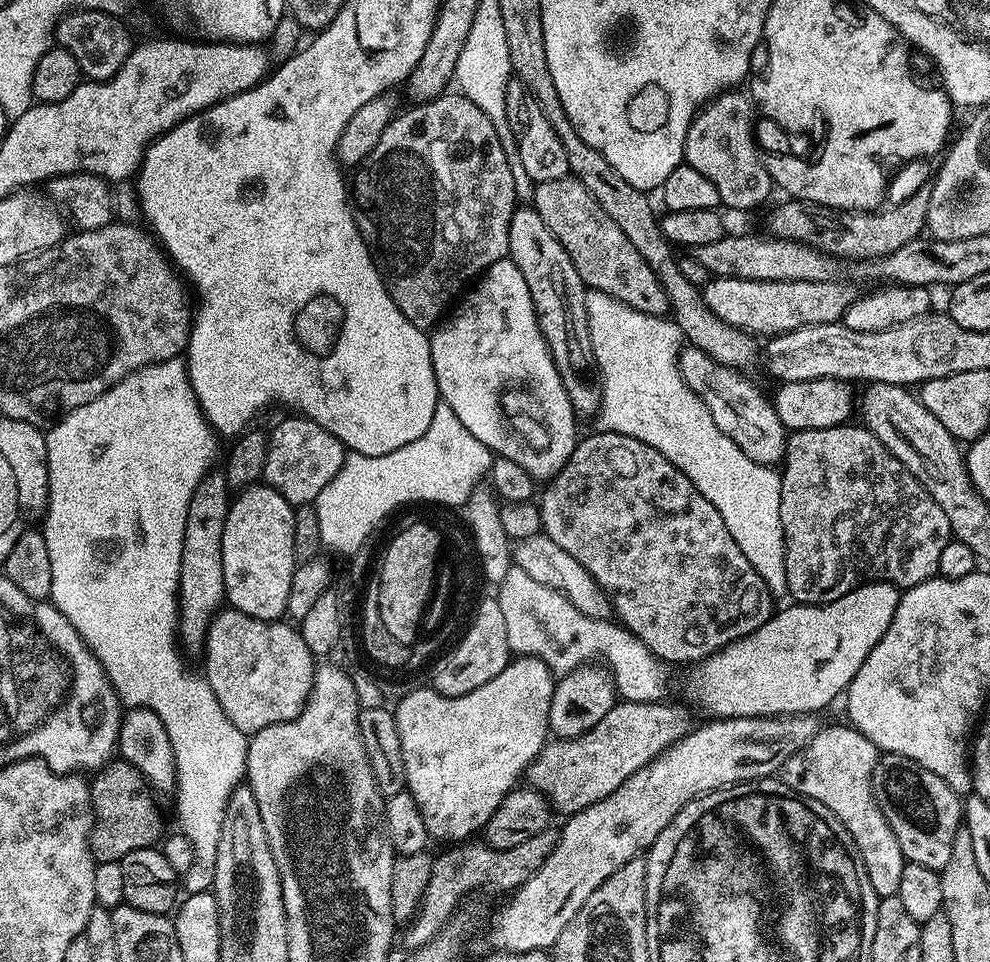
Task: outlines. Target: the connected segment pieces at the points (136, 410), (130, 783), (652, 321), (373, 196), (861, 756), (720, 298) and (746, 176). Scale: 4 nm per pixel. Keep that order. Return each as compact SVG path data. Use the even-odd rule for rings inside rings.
M177 358L174 360L167 360L161 364L149 364L146 368L139 368L137 372L132 373L131 376L126 377L124 380L120 380L119 383L113 386L108 392L102 393L98 398L94 398L94 402L86 402L86 406L78 406L78 410L73 412L67 412L65 416L60 417L47 429L46 439L48 442L48 507L42 517L42 533L46 542L46 549L49 551L50 556L50 571L52 582L52 592L50 595L51 603L55 604L56 609L70 622L70 626L74 626L74 630L78 630L78 634L88 644L88 648L99 658L100 664L103 665L105 671L108 673L109 679L115 685L117 691L121 695L121 699L132 706L139 706L147 708L149 712L153 712L158 716L162 722L162 726L166 726L166 734L170 734L170 746L174 750L174 762L176 763L176 795L178 794L178 806L180 808L180 828L179 831L186 838L190 838L190 842L195 847L195 854L197 859L193 864L190 871L183 873L182 876L182 888L185 893L191 894L193 892L207 892L211 889L214 882L214 870L216 869L216 859L218 858L218 838L222 834L222 818L224 817L224 807L228 805L228 799L230 794L236 785L241 783L242 775L245 766L248 763L248 742L249 737L242 731L238 730L238 726L234 726L234 722L230 722L230 718L226 718L226 710L222 710L222 706L218 706L218 698L214 698L214 690L210 690L207 679L203 675L197 674L195 676L192 672L187 672L184 669L184 660L180 657L180 652L176 649L176 628L178 632L178 613L180 611L180 571L182 570L182 542L184 541L184 535L186 534L186 510L190 510L190 498L194 494L194 490L198 490L198 482L202 482L202 478L213 467L212 455L216 452L216 440L209 423L204 418L204 412L200 408L199 402L196 400L191 386L188 384L188 370L183 359Z
M123 760L109 763L102 771L95 775L92 786L92 794L89 793L91 822L88 831L88 848L95 863L104 863L106 861L119 861L131 850L138 850L151 847L155 842L156 818L150 814L149 806L144 804L140 798L140 784L142 785L139 773L131 764Z
M593 292L584 293L588 334L592 347L592 358L595 371L598 373L598 392L600 388L600 424L601 429L626 434L630 438L638 438L638 442L646 442L646 446L654 446L658 454L662 454L722 514L722 522L726 530L730 530L730 538L738 542L738 550L746 554L746 562L758 570L762 582L773 597L784 596L788 591L786 582L786 554L784 553L784 535L782 534L782 518L780 517L780 478L775 467L754 462L741 448L718 426L714 426L714 418L710 418L710 410L701 402L700 396L684 384L678 365L678 353L682 347L682 335L679 326L672 318L651 316L642 310L634 310L626 306L618 298L610 298L610 294Z
M441 94L427 102L420 102L417 108L412 108L409 112L401 111L393 116L392 121L386 126L386 130L382 130L382 138L378 138L378 146L374 146L374 150L370 150L370 154L355 169L356 181L351 181L350 184L350 203L353 207L352 213L356 219L356 225L362 238L368 244L372 261L380 271L390 298L394 298L394 306L398 306L398 310L402 310L402 314L406 314L410 323L425 330L441 323L448 303L452 299L455 301L465 291L464 283L467 280L475 281L484 269L508 256L508 222L512 217L514 201L517 199L512 177L514 168L513 165L508 165L508 156L504 153L507 152L506 145L498 142L498 134L490 122L490 118L486 118L486 114L482 114L482 110L478 110L478 106L474 106L474 102L470 102L463 94L448 95Z
M851 726L845 728L821 729L820 732L798 754L791 756L780 769L778 776L784 785L798 796L805 796L814 802L822 802L832 816L838 817L842 826L846 826L846 834L854 838L854 846L858 846L858 854L866 866L866 878L870 878L870 886L874 886L877 897L894 896L902 882L902 870L906 863L902 854L902 846L898 846L898 838L894 838L894 830L890 830L890 822L886 822L886 814L876 801L876 791L872 789L872 778L876 774L878 749L865 736Z
M715 277L709 279L702 291L705 308L711 310L717 320L748 334L766 334L765 337L792 332L804 325L832 324L843 319L848 297L839 281L802 282L801 280L748 280Z
M724 90L708 100L693 116L684 143L684 163L714 182L725 209L754 208L774 192L774 181L752 137L753 101L736 91L740 90Z

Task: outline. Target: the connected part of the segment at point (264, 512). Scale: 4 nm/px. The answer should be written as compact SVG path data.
M267 483L249 484L240 497L228 505L226 522L222 530L222 578L227 603L250 618L279 621L286 610L286 598L290 598L290 582L297 570L294 558L294 505L286 502L278 490L269 488Z

